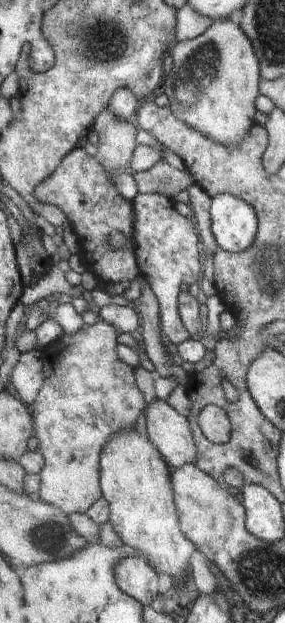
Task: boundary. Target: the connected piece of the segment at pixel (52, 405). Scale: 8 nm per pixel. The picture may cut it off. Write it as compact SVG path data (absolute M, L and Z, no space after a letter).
M99 321L94 325L84 325L82 330L77 331L75 335L62 335L55 343L50 346L45 347L44 360L43 360L43 385L38 391L35 401L32 404L33 408L33 424L34 436L38 438L38 448L36 451L40 451L43 454L45 465L43 469L39 472L41 478L41 485L39 488L40 500L46 504L54 505L61 509L62 512L69 514L85 513L96 500L101 497L101 452L104 450L106 443L113 439L114 435L117 435L118 431L122 429L134 429L135 422L137 421L138 415L145 406L145 400L143 399L142 393L136 384L135 372L131 366L123 363L118 356L116 356L116 338L119 334L116 334L116 328L114 325L108 324L106 321Z

